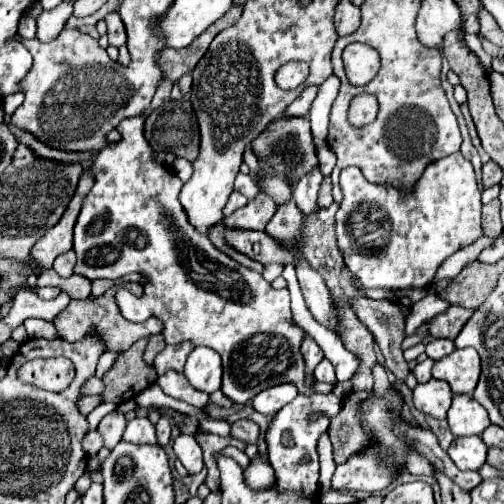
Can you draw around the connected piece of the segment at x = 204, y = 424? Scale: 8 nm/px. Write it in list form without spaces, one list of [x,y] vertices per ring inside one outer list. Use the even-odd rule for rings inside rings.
[[[202,420],[198,421],[200,428],[209,433],[217,434],[221,437],[230,437],[231,426],[222,420]]]

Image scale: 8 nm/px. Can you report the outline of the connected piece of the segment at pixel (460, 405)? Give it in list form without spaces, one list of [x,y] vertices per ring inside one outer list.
[[[454,395],[448,425],[454,437],[480,435],[490,425],[490,419],[486,409],[472,395]]]

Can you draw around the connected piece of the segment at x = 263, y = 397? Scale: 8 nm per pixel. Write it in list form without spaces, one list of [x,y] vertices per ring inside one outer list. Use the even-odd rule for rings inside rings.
[[[274,385],[270,389],[264,389],[252,399],[252,407],[264,415],[278,413],[286,403],[290,403],[298,395],[296,385]]]

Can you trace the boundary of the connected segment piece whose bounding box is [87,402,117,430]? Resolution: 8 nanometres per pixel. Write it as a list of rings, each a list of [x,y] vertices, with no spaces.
[[[108,402],[102,403],[96,407],[89,415],[87,415],[87,421],[89,423],[90,430],[96,430],[100,421],[110,412],[116,408],[117,404]]]

